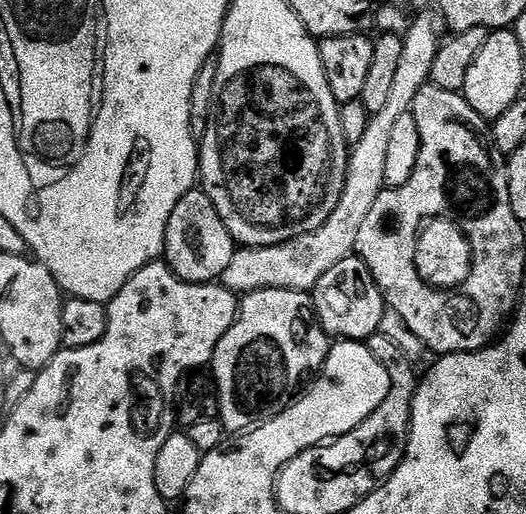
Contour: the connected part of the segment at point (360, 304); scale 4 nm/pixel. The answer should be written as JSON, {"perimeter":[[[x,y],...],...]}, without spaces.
{"perimeter":[[[351,256],[340,260],[336,268],[328,268],[328,272],[320,276],[320,284],[314,286],[312,297],[318,323],[331,339],[365,343],[382,329],[384,312],[388,307],[382,289],[376,284],[368,264],[364,264],[362,258]]]}

